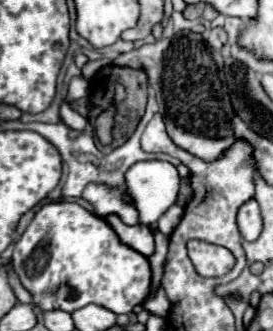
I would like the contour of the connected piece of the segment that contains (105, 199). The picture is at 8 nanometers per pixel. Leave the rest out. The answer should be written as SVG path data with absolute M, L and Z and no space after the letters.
M91 183L83 191L83 199L87 199L93 205L97 215L105 217L107 213L117 213L127 225L135 225L135 207L123 201L121 189Z

